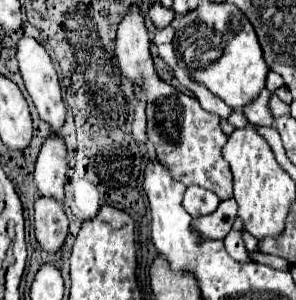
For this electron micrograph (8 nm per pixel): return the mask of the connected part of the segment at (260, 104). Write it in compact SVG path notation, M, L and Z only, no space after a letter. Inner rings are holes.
M263 89L261 95L253 103L249 103L247 107L243 107L243 113L251 121L251 125L265 125L265 127L271 127L273 125L275 119L271 115L269 107L267 107L269 97L271 97L271 93L267 89Z

